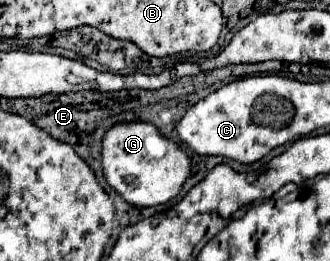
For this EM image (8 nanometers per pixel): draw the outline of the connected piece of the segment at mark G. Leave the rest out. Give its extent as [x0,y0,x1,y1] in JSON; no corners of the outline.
[101,122,191,208]

